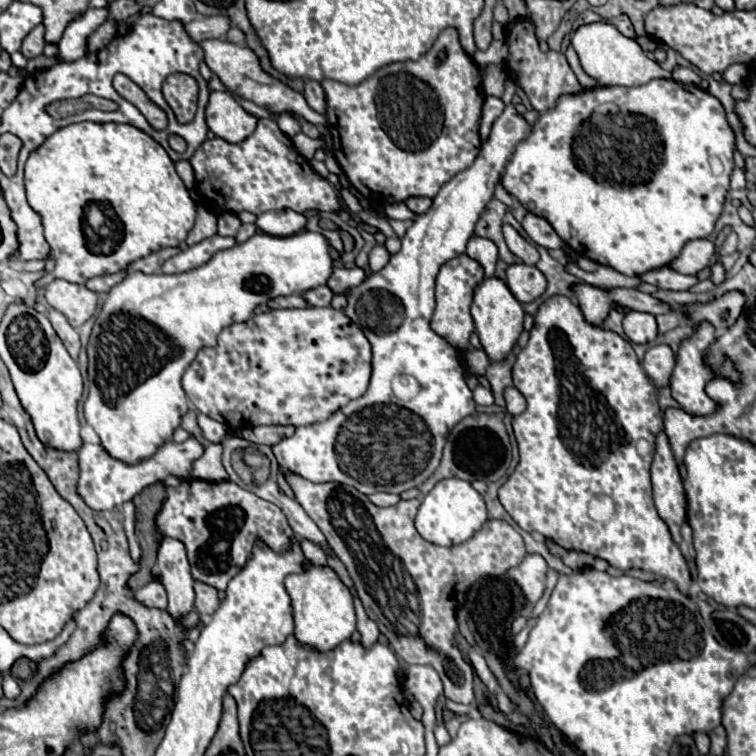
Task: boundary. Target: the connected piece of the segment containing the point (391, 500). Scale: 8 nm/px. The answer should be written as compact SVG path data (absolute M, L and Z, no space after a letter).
M373 493L373 495L369 495L369 501L379 505L379 507L391 507L391 505L399 503L399 499L401 499L399 495L391 495L391 493Z

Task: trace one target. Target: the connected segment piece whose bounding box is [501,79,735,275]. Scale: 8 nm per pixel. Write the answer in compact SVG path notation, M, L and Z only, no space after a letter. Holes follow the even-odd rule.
M653 79L641 87L595 87L577 95L561 95L553 109L541 113L529 135L515 147L511 161L503 173L503 187L515 195L529 213L545 217L559 237L581 257L607 265L623 275L643 275L647 271L669 265L683 245L693 239L709 237L723 211L723 203L729 195L729 181L733 173L735 133L729 127L723 105L709 91L685 85L673 79ZM615 101L619 109L633 111L637 115L651 115L661 135L663 151L649 185L609 185L597 183L591 175L577 169L573 163L571 143L579 125L591 117L597 107Z

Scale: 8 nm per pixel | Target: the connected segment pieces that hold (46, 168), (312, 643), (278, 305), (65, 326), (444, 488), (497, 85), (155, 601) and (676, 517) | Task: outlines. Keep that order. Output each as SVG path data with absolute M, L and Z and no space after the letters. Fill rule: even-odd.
M73 123L73 125L67 125L63 129L57 129L57 133L49 135L27 159L25 163L25 189L27 189L27 201L31 205L31 209L35 213L39 213L41 217L41 223L43 223L43 229L45 229L45 239L47 243L51 245L51 255L53 255L53 261L55 261L55 269L53 269L53 275L59 277L59 279L65 279L69 283L85 283L89 281L91 277L97 277L97 275L109 275L109 273L117 273L121 269L125 269L129 263L153 253L153 251L159 251L163 247L179 247L185 243L185 237L187 233L191 231L193 223L195 223L195 201L191 199L187 187L183 185L181 177L177 175L175 171L175 163L169 159L169 155L165 153L165 149L161 145L157 145L157 141L153 141L147 133L141 133L141 129L133 127L133 125L119 125L119 123L105 123L105 125L99 125L99 123ZM91 203L105 203L109 205L115 215L117 215L117 223L121 221L121 229L111 229L111 235L93 235L93 247L91 247L91 237L87 239L85 235L85 227L83 227L83 215L85 215L85 207L91 205Z
M313 567L305 573L289 575L285 579L287 593L291 597L293 621L295 621L295 639L301 645L309 645L315 651L331 651L355 631L355 609L349 589L339 581L339 577L329 567Z
M289 295L289 297L275 297L267 303L273 309L293 309L293 307L307 307L305 299L301 295Z
M49 309L49 311L47 311L47 317L49 317L49 321L51 321L55 333L57 333L59 339L63 341L65 349L69 351L69 355L71 355L73 359L77 359L77 355L79 355L79 347L81 347L77 331L69 325L69 321L65 319L65 315L59 313L59 311L55 311L55 309Z
M457 477L439 481L421 501L421 507L415 517L415 527L419 535L435 545L451 547L471 539L487 521L487 507L483 497L467 483Z
M487 65L485 77L483 77L483 89L485 95L501 97L503 95L503 83L505 83L505 71L497 65Z
M151 581L145 587L137 589L135 597L147 607L157 607L157 609L167 607L167 593L165 593L165 587L159 581Z
M665 433L657 435L655 441L655 457L651 465L651 481L653 481L653 499L659 517L667 523L671 537L675 543L681 543L681 523L685 517L685 493L683 481L673 459L673 451L669 447L669 439Z

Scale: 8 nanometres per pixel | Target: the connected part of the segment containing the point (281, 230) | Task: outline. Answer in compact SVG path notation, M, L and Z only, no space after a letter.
M283 209L283 211L269 211L269 213L261 213L257 215L255 225L269 235L277 235L277 237L287 237L287 235L295 235L299 231L305 229L307 219L301 213L295 213L291 209Z

